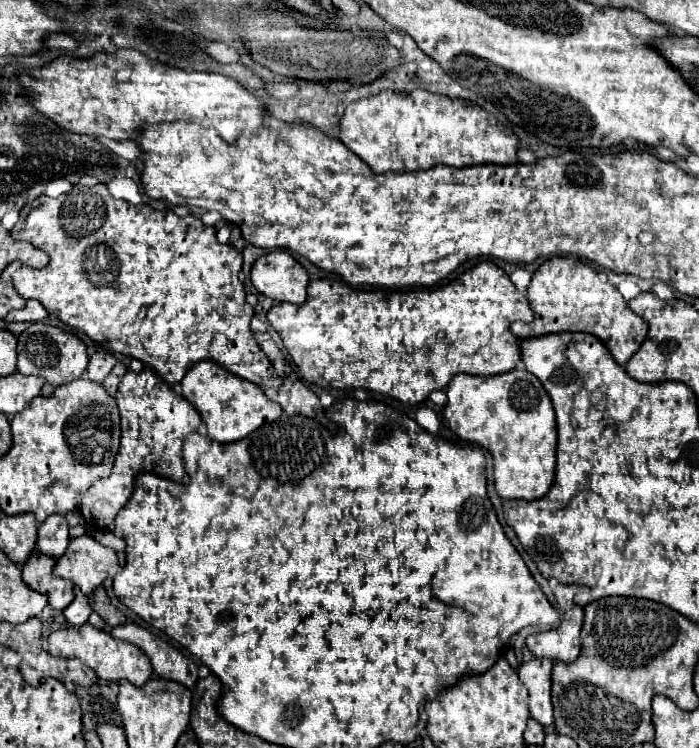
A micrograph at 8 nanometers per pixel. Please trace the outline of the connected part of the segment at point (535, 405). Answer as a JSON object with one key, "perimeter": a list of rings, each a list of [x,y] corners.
{"perimeter":[[[507,371],[491,377],[457,375],[447,385],[443,419],[449,429],[481,445],[493,457],[495,489],[501,499],[541,499],[555,477],[557,423],[547,391],[529,371]]]}

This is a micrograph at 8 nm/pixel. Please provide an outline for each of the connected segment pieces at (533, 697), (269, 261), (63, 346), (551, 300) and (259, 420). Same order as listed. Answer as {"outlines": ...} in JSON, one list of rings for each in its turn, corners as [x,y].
{"outlines":[[[[533,659],[529,663],[523,663],[519,669],[519,679],[529,691],[531,717],[543,727],[553,723],[551,667],[553,663],[549,659]]],[[[273,251],[253,263],[251,283],[265,297],[301,305],[307,299],[309,275],[287,251]]],[[[31,323],[17,339],[17,371],[21,375],[35,375],[35,377],[43,377],[45,385],[43,385],[43,395],[53,395],[53,391],[59,385],[71,383],[75,379],[79,379],[85,369],[87,369],[87,347],[85,343],[75,337],[73,333],[65,333],[49,323]]],[[[557,255],[545,261],[535,271],[527,287],[527,299],[535,319],[531,323],[511,323],[509,327],[519,339],[563,331],[591,333],[603,341],[619,365],[625,365],[647,337],[647,323],[643,323],[643,319],[639,319],[639,315],[627,307],[627,301],[621,297],[621,293],[611,287],[611,283],[601,281],[599,273],[591,265],[571,255]]],[[[211,361],[197,363],[181,381],[181,395],[201,413],[207,427],[207,435],[219,443],[233,443],[253,433],[263,423],[273,423],[281,417],[281,407],[265,397],[261,387],[247,383],[223,367],[215,367]]]]}

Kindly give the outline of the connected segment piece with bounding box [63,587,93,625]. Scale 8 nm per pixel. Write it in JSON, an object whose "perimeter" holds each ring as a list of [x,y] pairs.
{"perimeter":[[[75,587],[75,599],[63,611],[65,619],[69,621],[69,625],[85,625],[91,613],[93,613],[93,609],[89,605],[89,599],[79,591],[79,587]]]}

